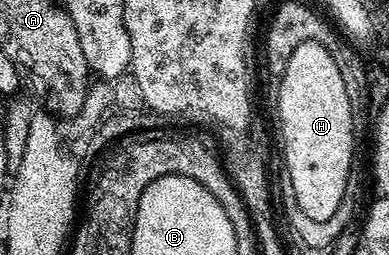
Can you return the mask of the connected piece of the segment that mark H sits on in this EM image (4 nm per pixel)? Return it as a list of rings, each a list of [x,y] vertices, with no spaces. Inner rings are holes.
[[[306,41],[302,45],[298,45],[298,49],[294,49],[294,53],[290,53],[290,61],[286,65],[283,75],[279,76],[278,83],[280,83],[280,96],[276,99],[276,107],[280,110],[280,135],[284,138],[284,163],[288,166],[288,183],[292,186],[293,195],[291,198],[302,208],[302,213],[306,213],[306,217],[310,217],[313,225],[328,222],[331,224],[345,206],[344,194],[348,191],[348,178],[352,175],[352,133],[354,133],[354,126],[350,97],[346,97],[346,85],[342,81],[342,73],[338,73],[338,65],[328,50],[314,41]]]

